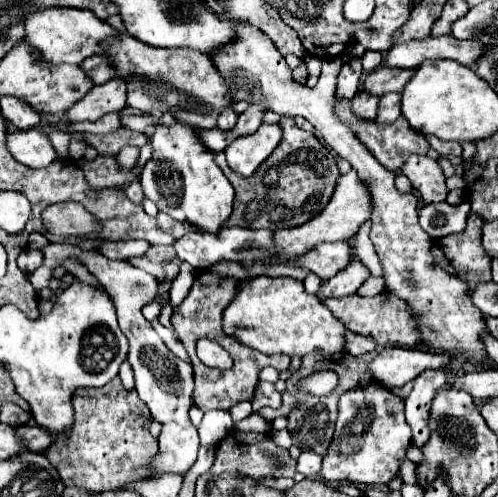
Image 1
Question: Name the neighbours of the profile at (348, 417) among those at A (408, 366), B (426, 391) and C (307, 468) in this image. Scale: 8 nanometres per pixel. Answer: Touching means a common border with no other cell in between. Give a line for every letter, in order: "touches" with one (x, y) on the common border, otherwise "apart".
A: touches (380, 384)
B: touches (406, 421)
C: touches (321, 466)

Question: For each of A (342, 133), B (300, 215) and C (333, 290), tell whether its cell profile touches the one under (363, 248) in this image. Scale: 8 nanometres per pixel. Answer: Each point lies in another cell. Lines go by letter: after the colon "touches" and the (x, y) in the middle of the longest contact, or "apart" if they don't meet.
A: touches (374, 249)
B: apart
C: touches (364, 265)

